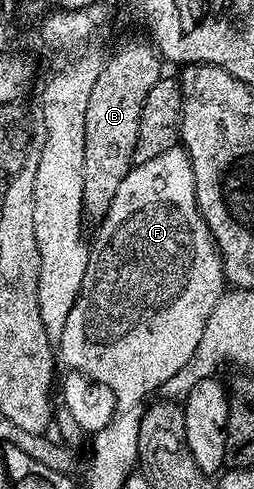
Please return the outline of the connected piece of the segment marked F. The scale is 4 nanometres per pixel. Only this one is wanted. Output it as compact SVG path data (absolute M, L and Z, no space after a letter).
M176 145L161 157L153 157L153 161L132 166L98 227L95 243L93 239L87 253L85 281L65 323L57 355L110 384L121 397L123 411L133 411L146 395L154 391L156 394L195 355L209 313L213 313L225 290L223 260L199 212L193 165L182 146Z

